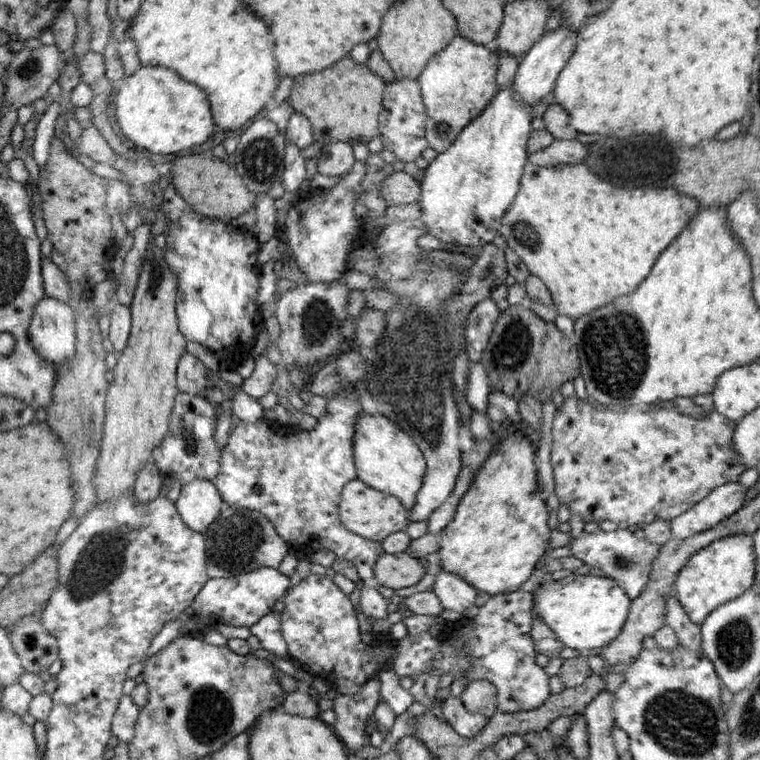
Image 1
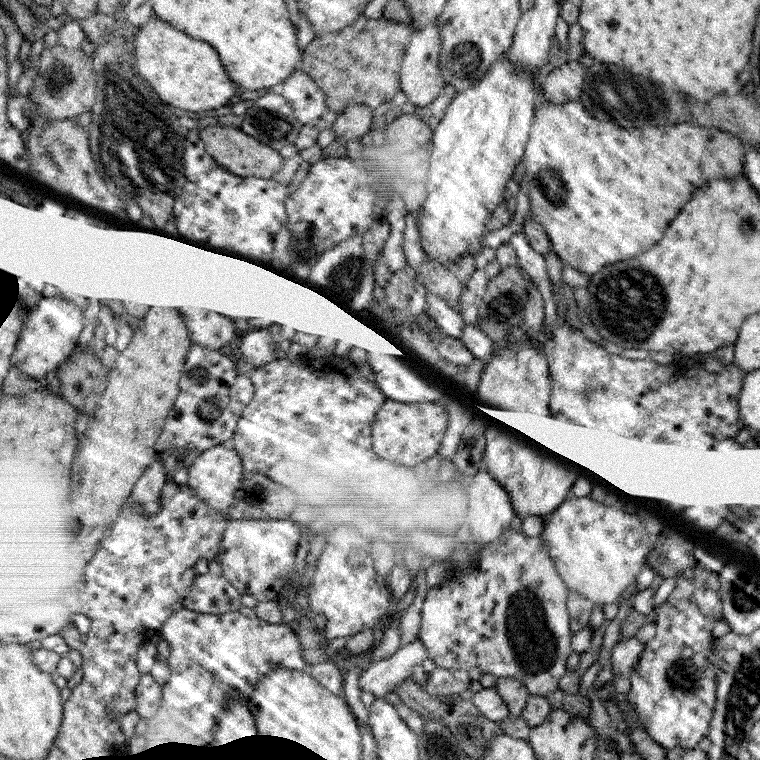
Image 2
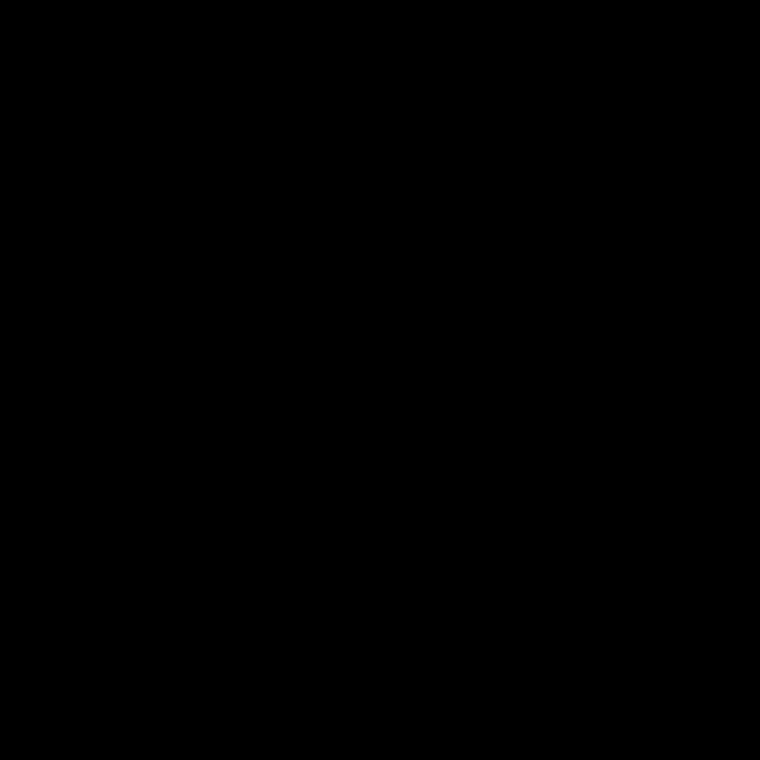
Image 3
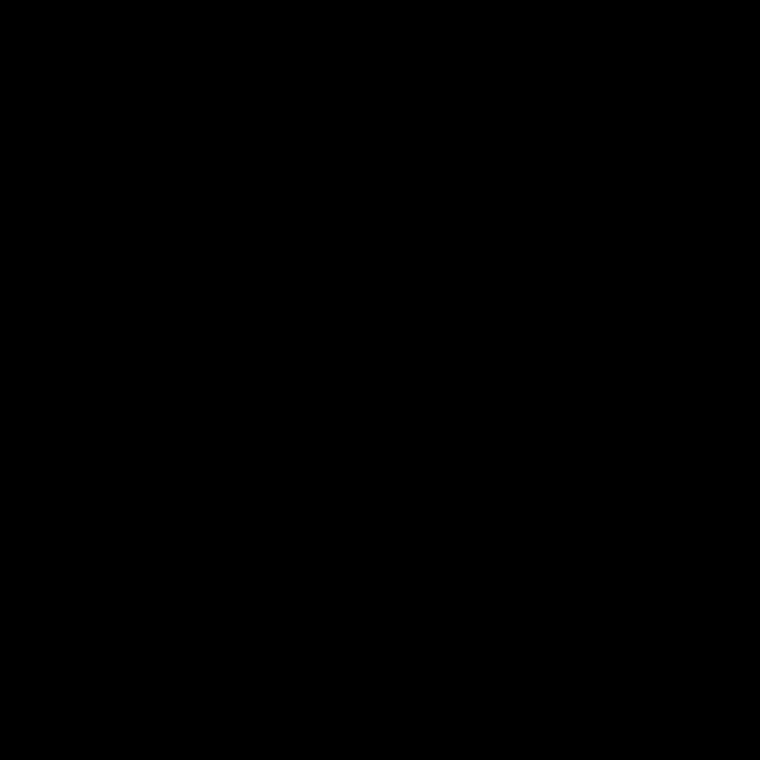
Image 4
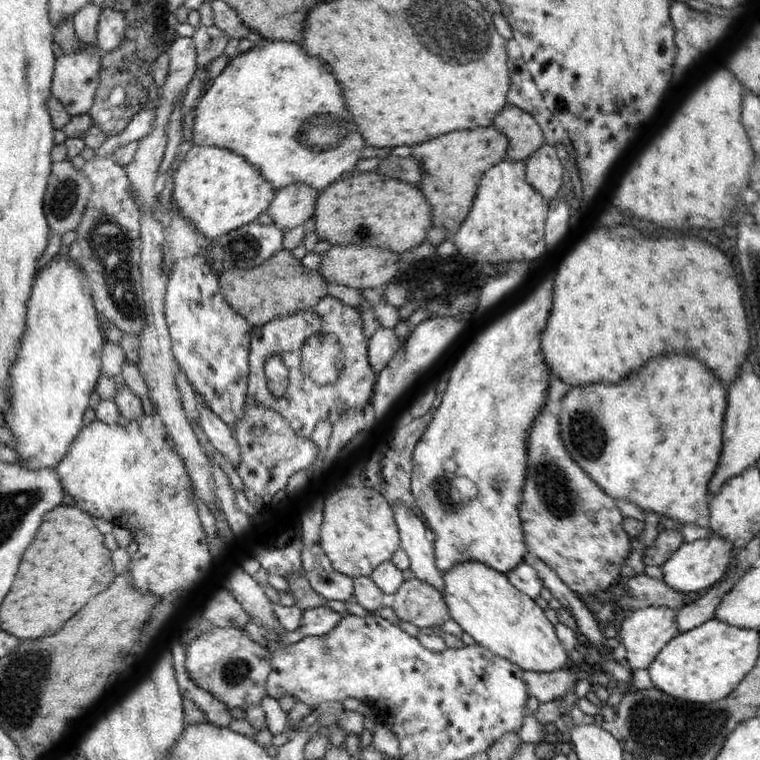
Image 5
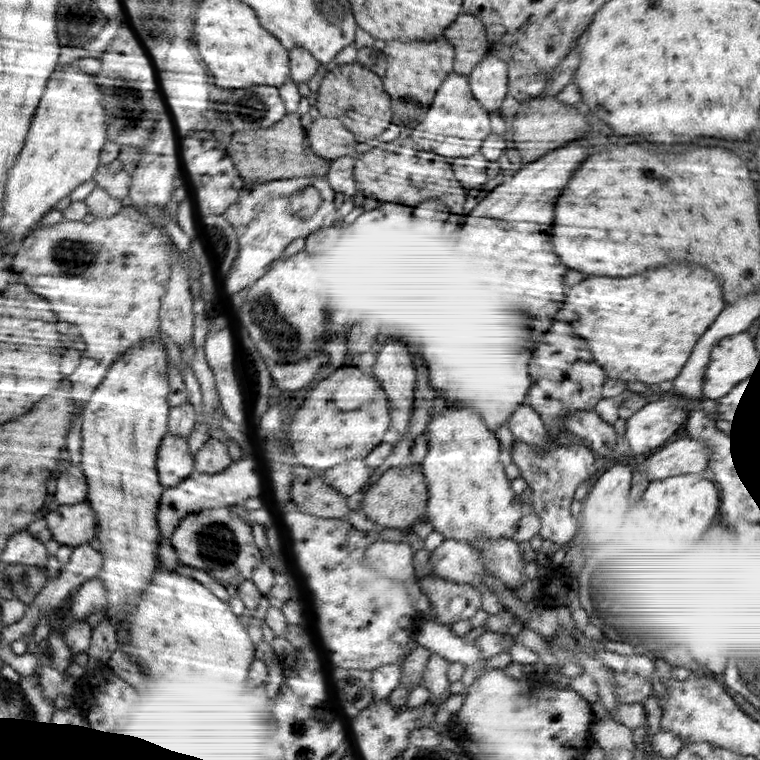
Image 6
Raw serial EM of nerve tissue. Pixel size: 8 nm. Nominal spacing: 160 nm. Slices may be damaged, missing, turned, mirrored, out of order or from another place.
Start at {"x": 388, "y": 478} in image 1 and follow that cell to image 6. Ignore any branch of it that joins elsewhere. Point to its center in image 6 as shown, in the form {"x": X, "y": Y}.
{"x": 288, "y": 301}

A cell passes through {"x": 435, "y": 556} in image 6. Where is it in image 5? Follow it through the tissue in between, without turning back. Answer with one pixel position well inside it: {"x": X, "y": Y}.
{"x": 541, "y": 686}

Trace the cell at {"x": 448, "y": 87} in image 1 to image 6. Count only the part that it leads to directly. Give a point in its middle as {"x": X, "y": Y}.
{"x": 456, "y": 125}

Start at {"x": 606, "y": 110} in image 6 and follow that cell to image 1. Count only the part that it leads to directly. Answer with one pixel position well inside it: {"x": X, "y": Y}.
{"x": 674, "y": 53}

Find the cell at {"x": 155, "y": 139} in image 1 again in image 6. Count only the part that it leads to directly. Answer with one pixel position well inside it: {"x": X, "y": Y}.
{"x": 242, "y": 54}

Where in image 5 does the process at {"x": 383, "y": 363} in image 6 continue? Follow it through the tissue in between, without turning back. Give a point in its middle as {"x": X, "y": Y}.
{"x": 416, "y": 544}

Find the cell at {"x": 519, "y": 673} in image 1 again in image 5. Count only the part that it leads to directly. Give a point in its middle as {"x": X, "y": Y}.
{"x": 445, "y": 706}

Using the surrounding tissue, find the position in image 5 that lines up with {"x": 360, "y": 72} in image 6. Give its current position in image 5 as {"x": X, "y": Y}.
{"x": 375, "y": 189}

